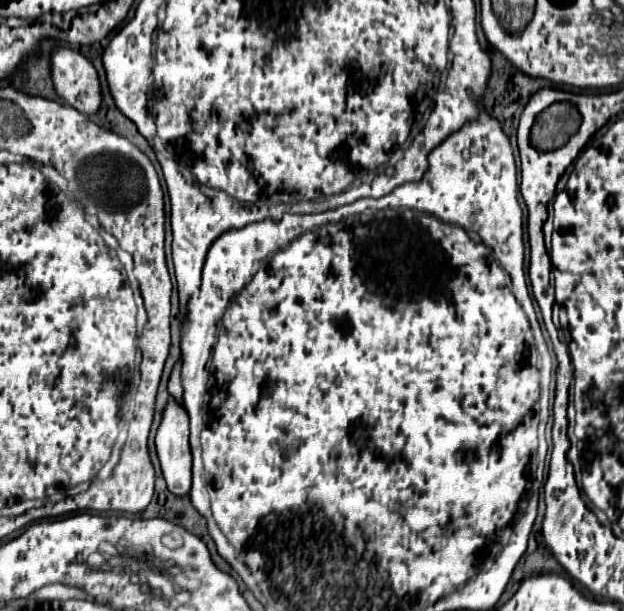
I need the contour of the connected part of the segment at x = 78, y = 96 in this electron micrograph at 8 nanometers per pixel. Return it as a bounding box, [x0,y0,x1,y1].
[53,49,103,115]

